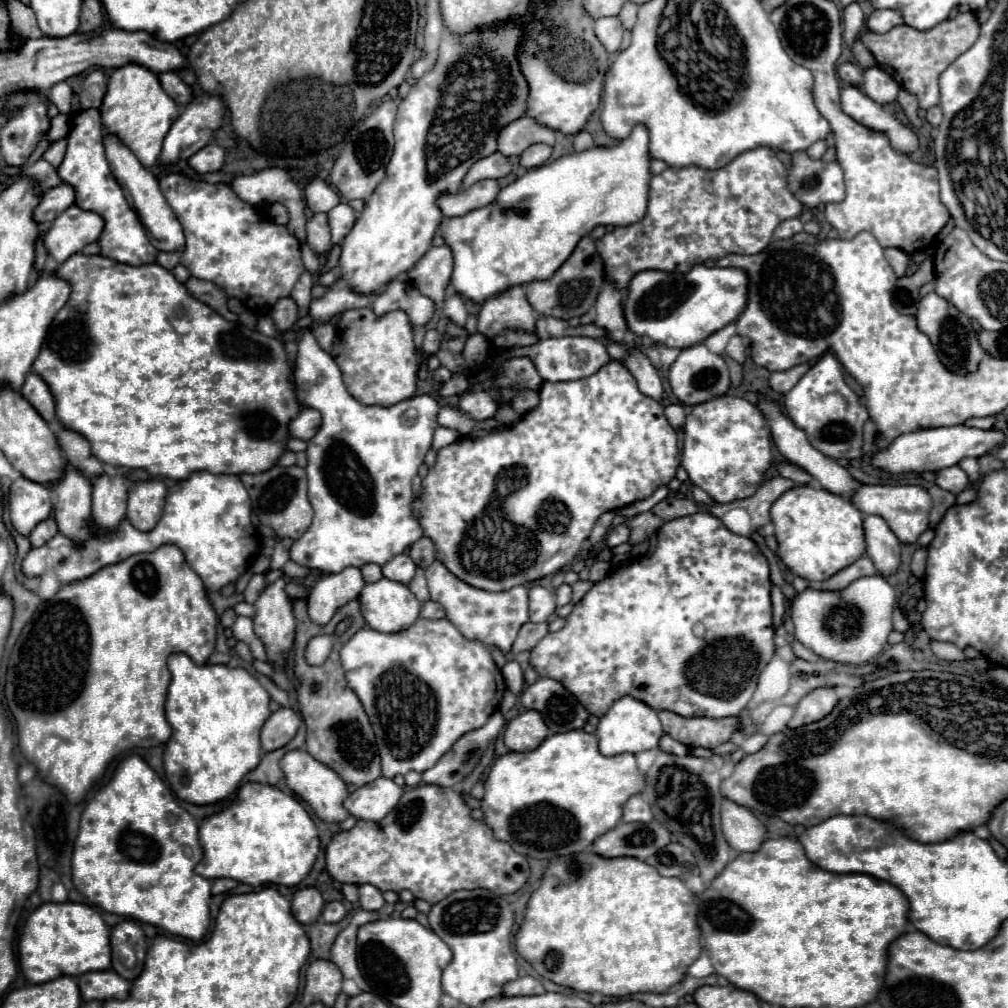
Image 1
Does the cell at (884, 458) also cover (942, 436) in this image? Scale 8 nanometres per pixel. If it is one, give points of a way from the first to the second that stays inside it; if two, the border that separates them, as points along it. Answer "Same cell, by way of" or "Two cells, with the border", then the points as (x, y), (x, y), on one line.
Same cell, by way of (889, 458), (928, 449)

